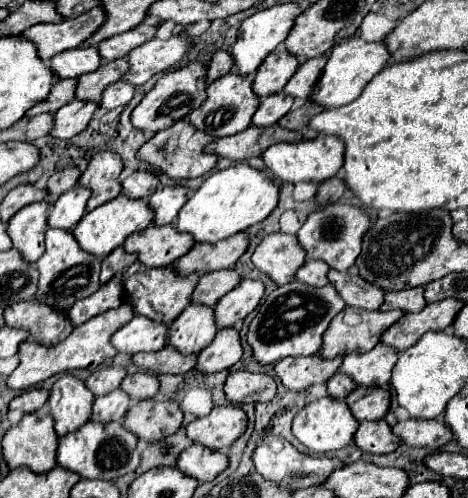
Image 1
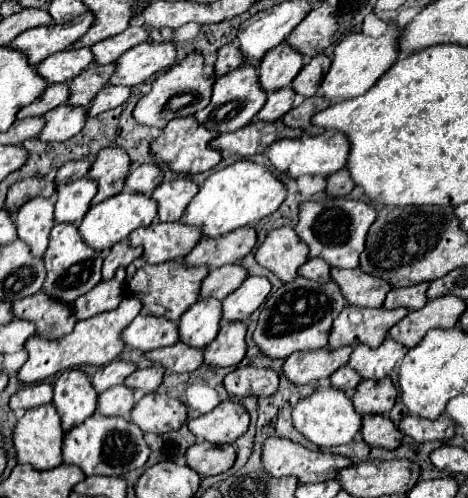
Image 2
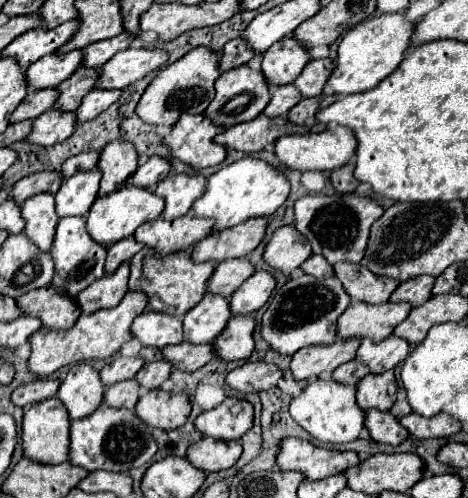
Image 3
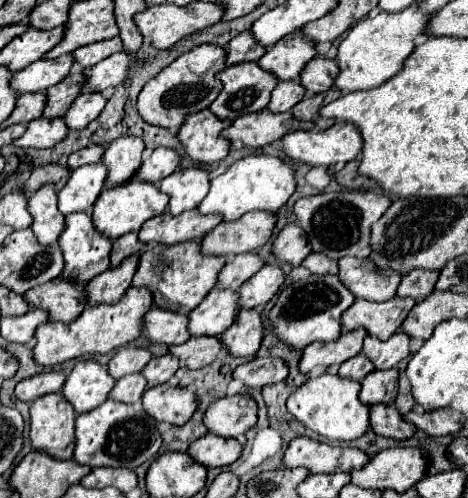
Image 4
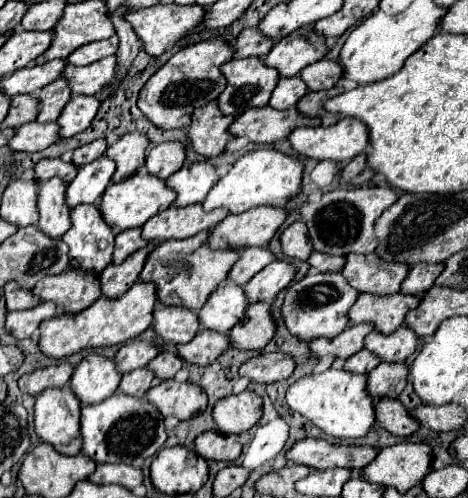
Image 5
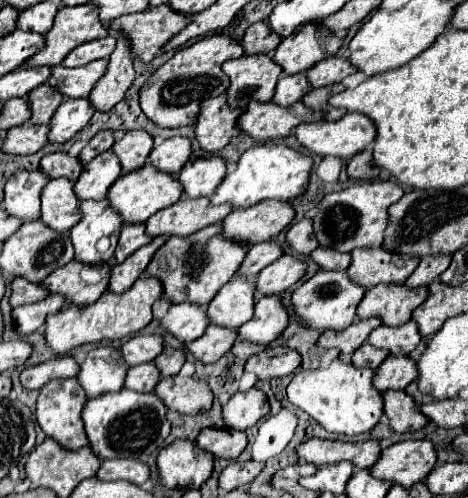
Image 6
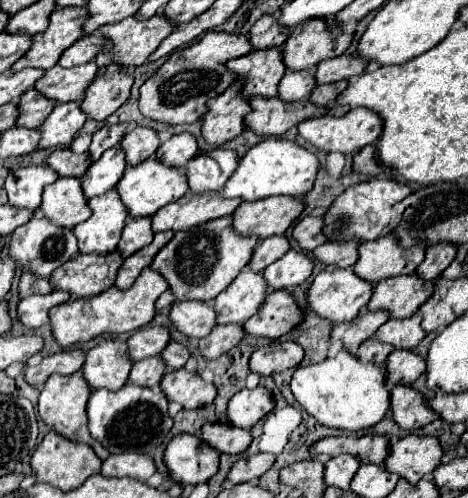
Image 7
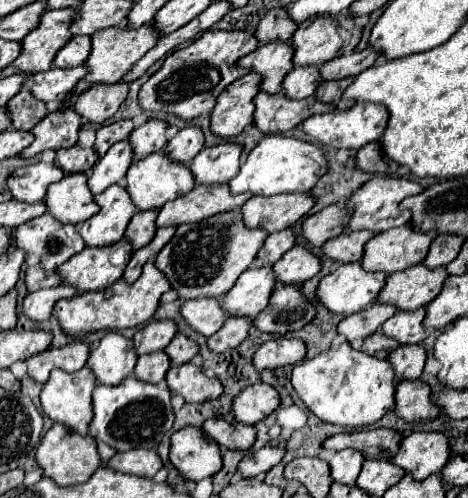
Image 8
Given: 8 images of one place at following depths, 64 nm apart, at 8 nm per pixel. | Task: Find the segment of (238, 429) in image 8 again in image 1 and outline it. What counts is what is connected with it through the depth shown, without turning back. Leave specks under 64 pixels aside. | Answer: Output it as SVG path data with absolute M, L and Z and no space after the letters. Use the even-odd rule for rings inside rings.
M192 444L186 448L176 462L176 468L186 476L192 476L198 482L210 482L228 466L228 456L204 446Z

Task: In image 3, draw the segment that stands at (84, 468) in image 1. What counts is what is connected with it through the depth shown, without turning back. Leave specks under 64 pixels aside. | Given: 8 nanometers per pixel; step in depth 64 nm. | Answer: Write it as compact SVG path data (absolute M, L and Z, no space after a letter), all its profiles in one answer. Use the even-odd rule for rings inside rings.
M98 408L94 414L74 420L70 424L70 452L68 462L88 472L130 472L132 468L144 466L156 454L156 442L150 426L136 418L134 410Z

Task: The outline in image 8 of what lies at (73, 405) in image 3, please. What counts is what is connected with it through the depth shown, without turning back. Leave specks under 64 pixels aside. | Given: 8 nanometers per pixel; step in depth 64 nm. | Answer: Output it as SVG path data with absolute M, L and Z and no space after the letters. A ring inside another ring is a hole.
M108 332L90 352L86 366L92 370L98 384L116 386L132 374L136 360L138 356L134 354L132 340Z

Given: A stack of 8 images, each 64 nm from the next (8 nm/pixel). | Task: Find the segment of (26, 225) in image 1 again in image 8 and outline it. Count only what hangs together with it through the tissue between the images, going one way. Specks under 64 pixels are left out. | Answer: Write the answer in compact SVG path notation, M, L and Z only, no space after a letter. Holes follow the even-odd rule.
M66 174L60 182L48 186L46 208L62 224L82 224L98 212L86 184L86 174Z

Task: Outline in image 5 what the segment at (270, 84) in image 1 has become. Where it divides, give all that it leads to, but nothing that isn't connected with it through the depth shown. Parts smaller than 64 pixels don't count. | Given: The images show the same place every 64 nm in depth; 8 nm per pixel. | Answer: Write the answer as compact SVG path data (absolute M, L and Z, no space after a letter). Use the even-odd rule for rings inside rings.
M304 26L276 42L270 54L264 58L264 64L276 68L280 76L290 78L308 64L320 60L324 54L326 50L322 48L322 38L316 36L310 26Z

